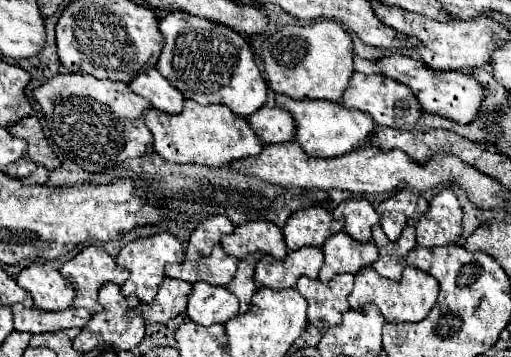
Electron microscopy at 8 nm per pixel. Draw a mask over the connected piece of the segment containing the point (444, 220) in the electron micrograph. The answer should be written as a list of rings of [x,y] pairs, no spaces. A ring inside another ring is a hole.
[[[450,188],[442,190],[432,202],[424,216],[410,220],[410,226],[416,228],[418,246],[434,248],[456,244],[462,236],[462,210],[458,198]]]

